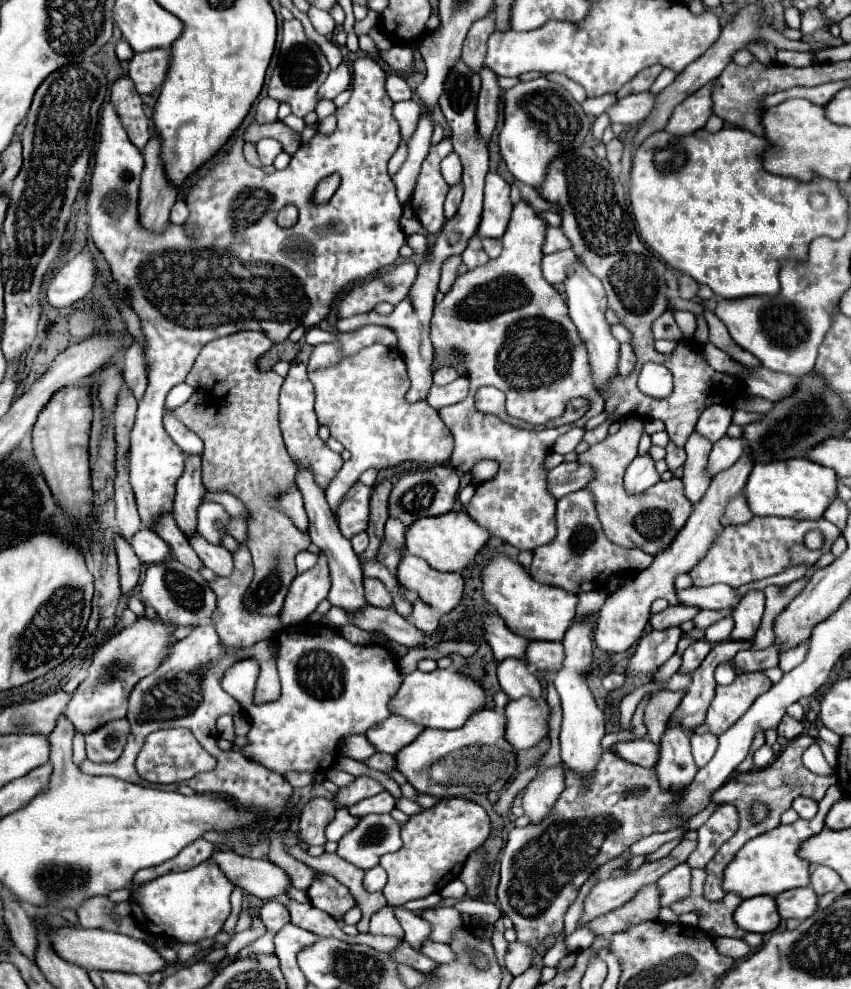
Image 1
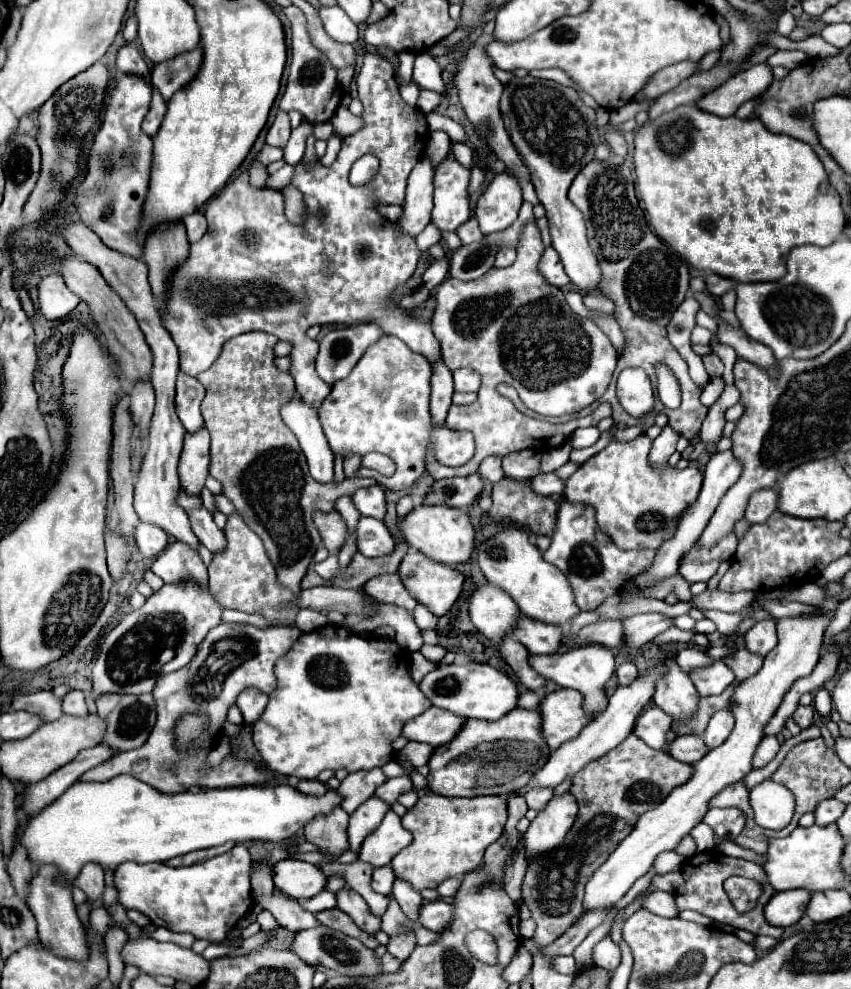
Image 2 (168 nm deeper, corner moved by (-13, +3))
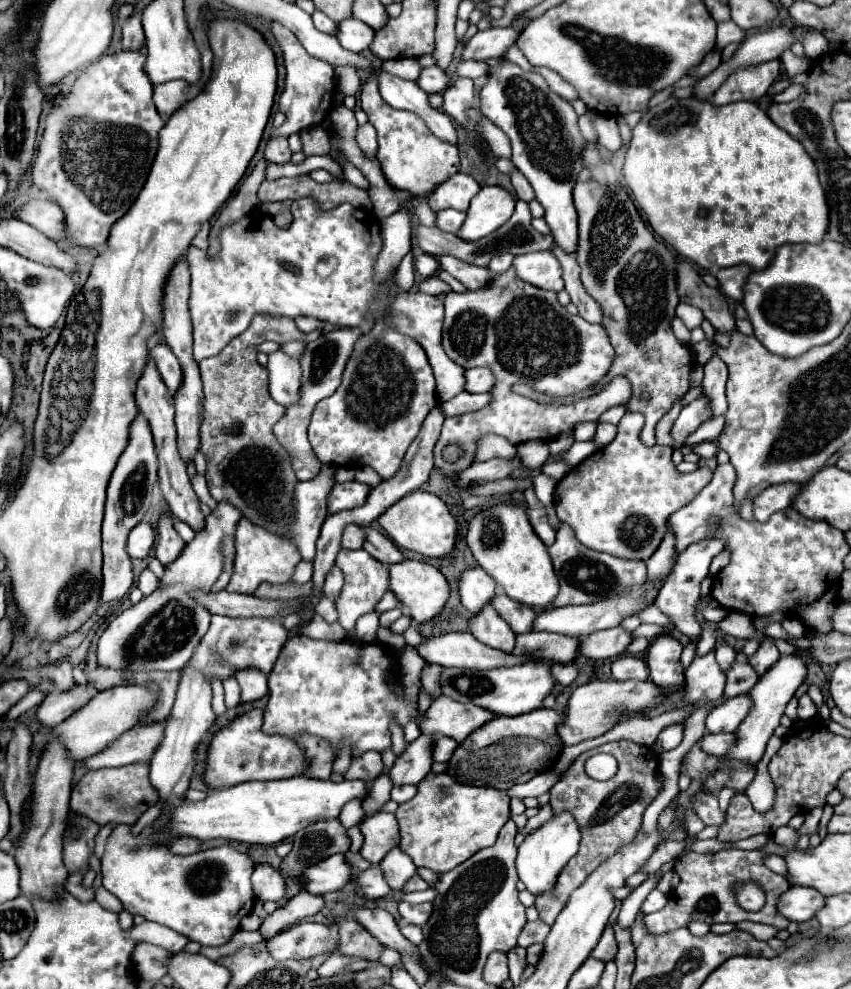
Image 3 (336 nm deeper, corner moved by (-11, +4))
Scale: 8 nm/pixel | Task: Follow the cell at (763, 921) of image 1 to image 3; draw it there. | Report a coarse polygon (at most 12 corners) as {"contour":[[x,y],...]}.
{"contour":[[792,885],[778,901],[790,921],[810,921],[826,897]]}

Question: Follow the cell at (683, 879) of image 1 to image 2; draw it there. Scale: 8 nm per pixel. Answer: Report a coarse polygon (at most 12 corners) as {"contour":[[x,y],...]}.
{"contour":[[680,870],[654,876],[652,884],[664,892],[676,892],[684,884]]}

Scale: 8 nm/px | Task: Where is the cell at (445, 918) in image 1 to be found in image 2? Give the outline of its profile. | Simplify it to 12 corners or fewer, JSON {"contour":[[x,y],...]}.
{"contour":[[424,902],[424,928],[444,932],[454,918],[454,904]]}

